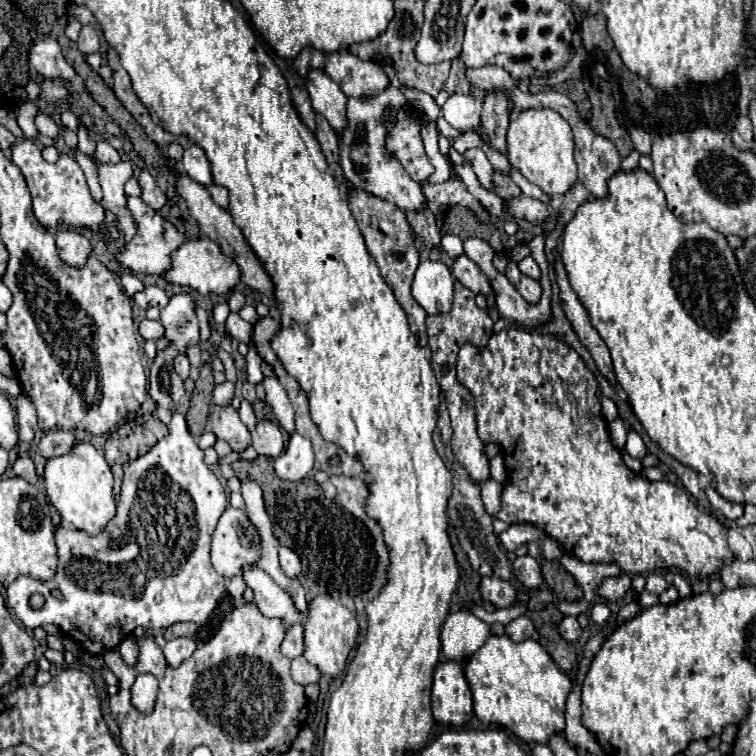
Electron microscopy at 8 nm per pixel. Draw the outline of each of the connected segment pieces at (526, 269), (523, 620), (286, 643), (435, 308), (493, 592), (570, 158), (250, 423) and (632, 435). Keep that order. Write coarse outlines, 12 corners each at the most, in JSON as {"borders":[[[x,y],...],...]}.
{"borders":[[[528,255],[518,267],[524,275],[540,279],[538,263]],[[526,615],[506,625],[512,641],[526,641],[534,633],[534,625]],[[292,625],[282,641],[288,659],[304,651],[304,627]],[[422,261],[412,295],[428,315],[452,309],[454,277]],[[482,577],[480,595],[496,607],[512,607],[514,587],[498,577]],[[554,109],[512,115],[508,161],[548,195],[576,183],[574,135]],[[248,401],[240,405],[240,419],[252,431],[256,417]],[[628,431],[626,447],[632,457],[642,459],[646,445],[636,431]]]}

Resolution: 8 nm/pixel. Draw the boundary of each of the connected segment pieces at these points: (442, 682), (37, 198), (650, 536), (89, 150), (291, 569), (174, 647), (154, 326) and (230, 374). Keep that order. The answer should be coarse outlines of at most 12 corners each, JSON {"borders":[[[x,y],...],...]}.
{"borders":[[[456,661],[434,669],[432,715],[450,727],[472,717]],[[32,139],[12,145],[44,227],[104,229],[72,155],[42,159]],[[554,335],[458,353],[496,515],[584,563],[710,577],[726,529],[628,469]],[[84,125],[78,129],[78,149],[94,159],[96,143]],[[280,547],[280,569],[288,577],[300,575],[300,559]],[[190,637],[166,643],[166,661],[176,667],[196,651]],[[142,319],[138,333],[144,339],[160,339],[164,327],[158,321]],[[216,349],[224,363],[226,379],[236,383],[236,367],[230,353]]]}

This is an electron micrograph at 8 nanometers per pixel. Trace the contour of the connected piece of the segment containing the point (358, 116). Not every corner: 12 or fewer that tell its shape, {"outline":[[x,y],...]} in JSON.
{"outline":[[398,87],[348,99],[340,139],[344,177],[404,211],[426,197],[384,153],[384,105],[404,107]]}

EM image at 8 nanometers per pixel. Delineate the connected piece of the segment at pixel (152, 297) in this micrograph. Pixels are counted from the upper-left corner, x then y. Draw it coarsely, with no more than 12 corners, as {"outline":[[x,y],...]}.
{"outline":[[146,285],[132,299],[142,309],[170,301],[166,291]]}

